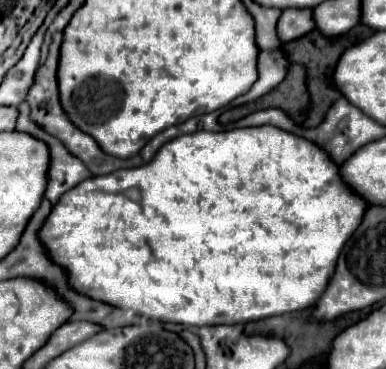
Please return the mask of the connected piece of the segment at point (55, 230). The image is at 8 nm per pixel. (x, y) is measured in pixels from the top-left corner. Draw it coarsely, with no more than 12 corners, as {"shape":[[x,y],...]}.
{"shape":[[184,134],[40,230],[184,326],[314,306],[366,200],[312,140]]}

